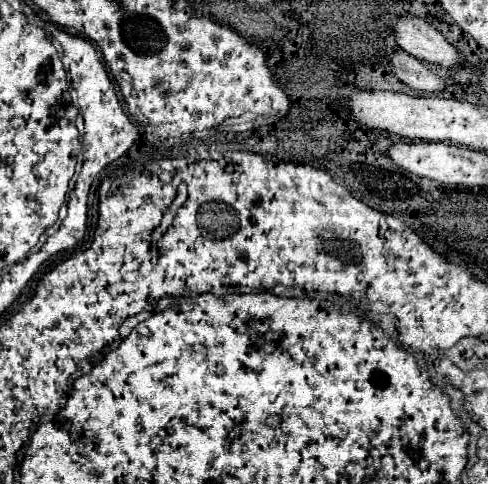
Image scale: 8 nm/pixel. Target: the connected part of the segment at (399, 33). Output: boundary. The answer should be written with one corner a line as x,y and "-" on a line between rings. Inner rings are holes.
403,16
395,22
393,34
397,44
419,60
425,60
429,64
441,64
447,68
459,66
461,62
461,54
443,38
441,32
437,32
423,18

